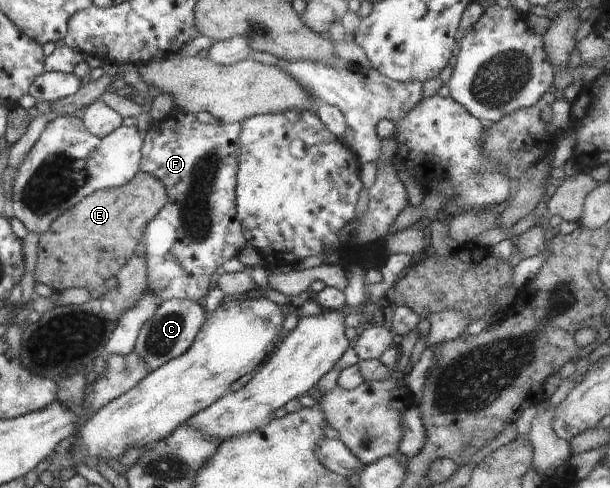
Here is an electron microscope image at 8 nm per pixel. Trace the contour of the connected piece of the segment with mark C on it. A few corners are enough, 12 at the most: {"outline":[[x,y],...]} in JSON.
{"outline":[[162,301],[134,352],[150,371],[184,355],[205,318],[201,302]]}

